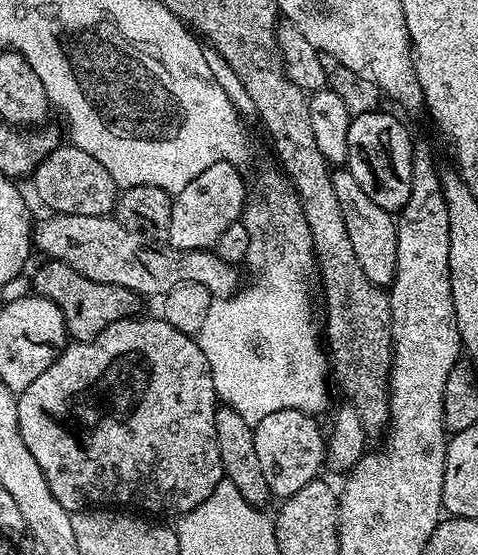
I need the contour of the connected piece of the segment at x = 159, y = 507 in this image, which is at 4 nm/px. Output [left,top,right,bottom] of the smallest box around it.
[17,314,223,518]

